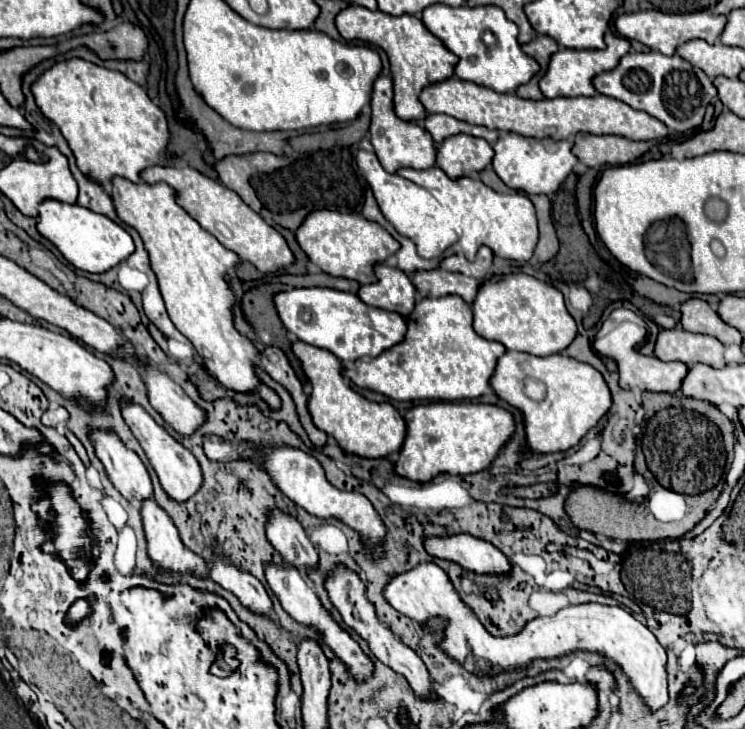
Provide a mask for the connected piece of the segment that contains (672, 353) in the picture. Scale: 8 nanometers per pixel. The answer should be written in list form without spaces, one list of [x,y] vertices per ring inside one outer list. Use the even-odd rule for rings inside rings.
[[[682,327],[664,329],[656,341],[656,357],[662,361],[682,361],[688,367],[696,363],[706,363],[712,367],[724,367],[726,361],[722,353],[722,343],[716,337],[688,333]]]

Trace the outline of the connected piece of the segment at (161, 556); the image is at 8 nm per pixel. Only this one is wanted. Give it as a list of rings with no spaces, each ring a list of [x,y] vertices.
[[[154,497],[142,501],[142,523],[148,541],[148,555],[160,569],[170,571],[190,571],[198,577],[208,575],[208,565],[202,557],[184,547],[178,537],[178,529],[168,517],[168,513],[156,503]]]

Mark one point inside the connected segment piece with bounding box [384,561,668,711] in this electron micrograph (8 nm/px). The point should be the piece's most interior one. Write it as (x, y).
(425, 591)

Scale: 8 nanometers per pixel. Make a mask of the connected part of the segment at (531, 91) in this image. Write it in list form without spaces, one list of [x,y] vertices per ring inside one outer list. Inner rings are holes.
[[[530,81],[526,85],[520,85],[518,91],[516,91],[516,95],[522,97],[522,99],[536,99],[536,101],[544,97],[542,91],[540,91],[540,87],[538,87],[538,81]]]

